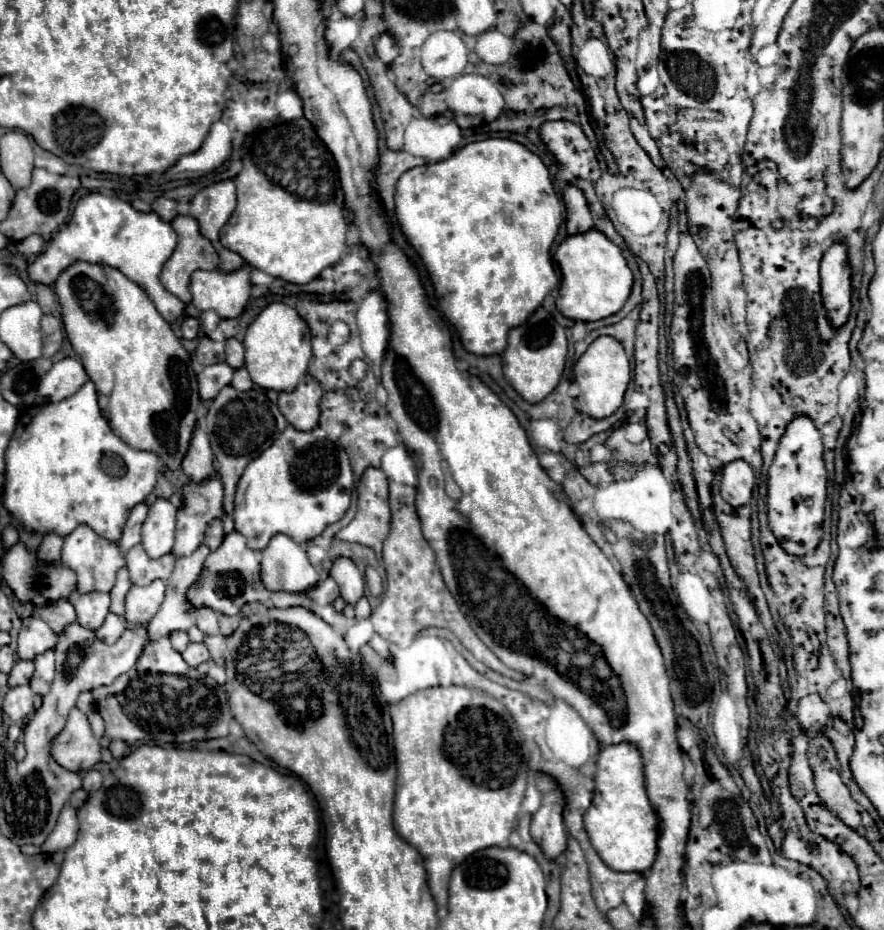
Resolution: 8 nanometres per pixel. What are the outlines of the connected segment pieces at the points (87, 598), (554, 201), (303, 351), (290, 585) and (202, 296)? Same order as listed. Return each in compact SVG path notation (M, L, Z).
M105 592L79 594L73 598L73 606L77 612L77 622L81 626L87 626L89 630L97 630L109 612L109 594Z
M489 138L489 140L483 140L483 142L473 142L473 144L467 144L461 150L457 150L447 160L407 170L397 182L395 206L397 206L395 214L397 214L399 226L405 234L405 238L417 250L417 254L421 256L423 264L429 272L429 278L433 282L435 298L437 298L437 304L439 304L439 312L459 332L463 348L467 352L475 354L475 356L501 354L507 346L507 332L515 326L521 326L523 322L527 322L527 318L541 306L543 298L559 284L559 278L557 278L553 262L551 262L551 244L553 244L555 236L557 236L557 230L559 230L559 224L563 220L565 206L563 206L559 195L553 190L547 166L541 162L539 156L529 152L523 144L507 140L507 138Z
M281 302L269 304L249 326L245 340L245 368L255 384L277 392L293 390L305 376L311 358L311 336L299 314Z
M277 534L263 550L261 582L267 590L275 592L303 592L319 582L319 574L297 542L285 534Z
M243 266L241 270L235 270L231 274L221 274L219 270L197 270L191 276L191 304L201 310L213 310L221 318L237 318L251 292L249 282L249 266Z

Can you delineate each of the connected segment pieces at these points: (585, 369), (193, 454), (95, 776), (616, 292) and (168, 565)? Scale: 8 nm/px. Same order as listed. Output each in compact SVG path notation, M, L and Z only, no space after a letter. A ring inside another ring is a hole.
M599 336L587 348L587 352L577 360L573 372L575 372L575 382L581 390L579 396L575 398L575 408L579 412L591 418L605 418L611 416L623 404L623 394L631 378L631 366L621 342L615 340L613 336Z
M197 426L191 438L189 452L181 464L181 470L189 476L193 482L203 482L207 478L213 478L217 474L215 470L215 456L209 446L207 434Z
M89 770L89 772L83 774L83 790L85 792L93 794L101 788L101 784L103 784L103 776L101 776L99 770Z
M599 230L567 236L553 256L561 268L561 288L557 308L565 318L571 320L601 320L623 308L633 286L633 274L621 254L621 250L607 240Z
M141 544L133 546L127 552L125 560L127 560L127 570L129 570L129 576L131 576L131 582L137 584L137 586L151 584L157 578L167 580L171 576L173 564L175 564L173 554L165 554L163 558L149 558Z

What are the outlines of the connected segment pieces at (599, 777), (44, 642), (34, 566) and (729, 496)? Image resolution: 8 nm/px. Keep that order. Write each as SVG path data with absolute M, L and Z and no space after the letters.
M621 742L601 748L595 770L593 802L585 814L585 830L595 852L611 870L647 872L657 854L657 816L645 792L643 760L635 744Z
M25 618L19 630L17 638L17 656L21 660L33 660L37 654L55 648L57 636L51 632L51 628L41 618Z
M15 544L11 550L3 556L3 578L15 592L15 596L23 602L31 604L43 604L43 602L55 602L63 596L69 596L75 590L75 574L61 566L61 564L41 564L33 554L25 550L25 546Z
M733 460L723 466L721 496L731 506L743 506L749 502L753 492L755 476L745 460Z

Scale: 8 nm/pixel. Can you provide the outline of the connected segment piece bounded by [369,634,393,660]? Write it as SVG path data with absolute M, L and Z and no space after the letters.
M375 634L375 636L371 638L371 642L369 642L369 644L373 646L373 650L377 650L377 652L379 652L381 656L385 656L387 660L391 660L391 658L393 658L393 656L391 656L391 652L389 652L389 642L387 642L385 638L381 638L381 636L377 636L377 634Z

